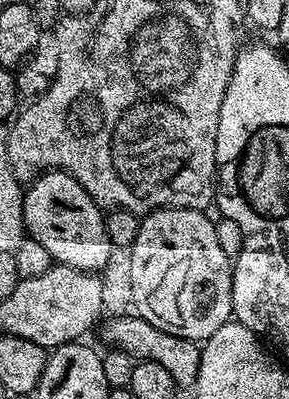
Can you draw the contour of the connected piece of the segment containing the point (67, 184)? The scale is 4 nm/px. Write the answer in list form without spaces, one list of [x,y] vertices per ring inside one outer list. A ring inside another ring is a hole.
[[[50,170],[41,173],[24,189],[21,201],[26,233],[38,244],[38,249],[50,252],[54,258],[61,256],[66,265],[86,274],[97,274],[100,268],[109,264],[115,245],[105,229],[105,216],[102,209],[79,186],[77,179],[67,172]],[[49,192],[57,192],[61,208],[49,216]]]

